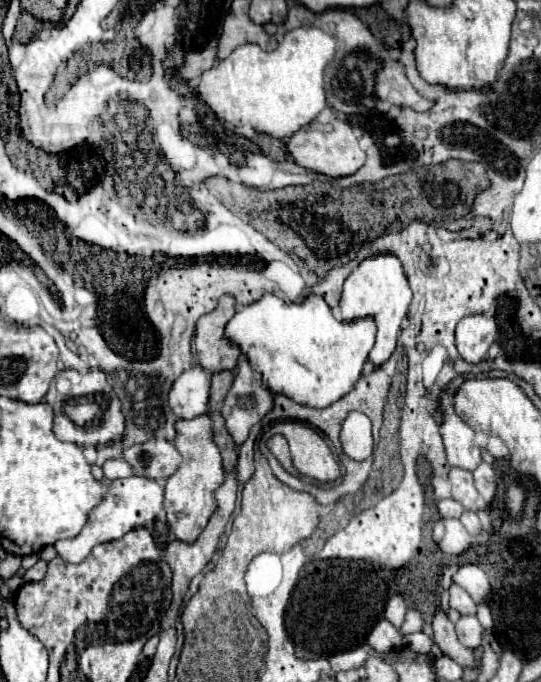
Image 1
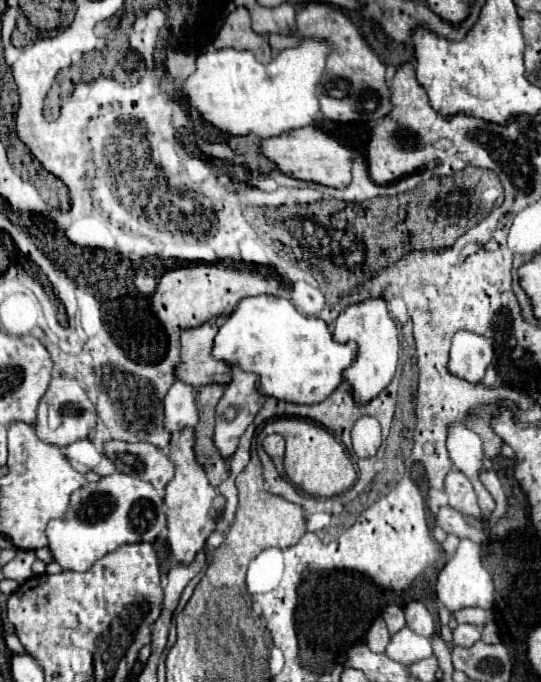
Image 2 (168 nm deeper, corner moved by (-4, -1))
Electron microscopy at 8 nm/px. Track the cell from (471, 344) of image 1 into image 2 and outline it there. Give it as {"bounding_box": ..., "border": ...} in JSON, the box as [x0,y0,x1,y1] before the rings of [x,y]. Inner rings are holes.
{"bounding_box":[449,331,495,383],"border":[[[457,331],[451,343],[451,355],[449,355],[449,373],[453,373],[455,377],[461,377],[463,381],[469,383],[481,383],[483,375],[487,368],[495,359],[495,349],[493,341],[483,337],[483,335],[475,335],[469,331]]]}

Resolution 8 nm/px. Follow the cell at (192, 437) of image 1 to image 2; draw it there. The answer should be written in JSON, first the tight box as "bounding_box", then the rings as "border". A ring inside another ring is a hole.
{"bounding_box":[165,429,225,565],"border":[[[181,429],[171,435],[169,443],[169,459],[175,465],[175,477],[165,487],[165,505],[167,505],[167,543],[171,553],[181,565],[189,565],[195,555],[205,547],[211,531],[215,529],[217,517],[225,505],[225,499],[219,495],[215,487],[209,485],[205,471],[197,465],[193,453],[195,433],[193,429]]]}

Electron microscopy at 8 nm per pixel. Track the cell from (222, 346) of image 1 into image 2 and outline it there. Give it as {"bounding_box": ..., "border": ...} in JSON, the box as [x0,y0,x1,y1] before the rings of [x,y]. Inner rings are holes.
{"bounding_box":[175,319,231,385],"border":[[[215,319],[181,333],[181,355],[175,377],[187,385],[227,385],[231,381],[231,367],[223,361],[213,359],[213,339],[217,333]]]}

